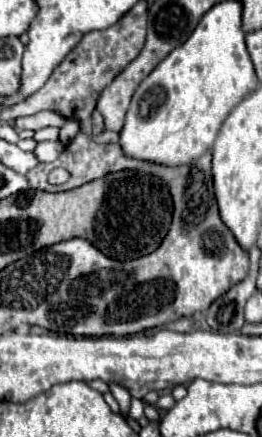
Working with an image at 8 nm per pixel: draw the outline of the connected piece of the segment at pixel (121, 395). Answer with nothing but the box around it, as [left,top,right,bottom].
[110,384,132,416]

